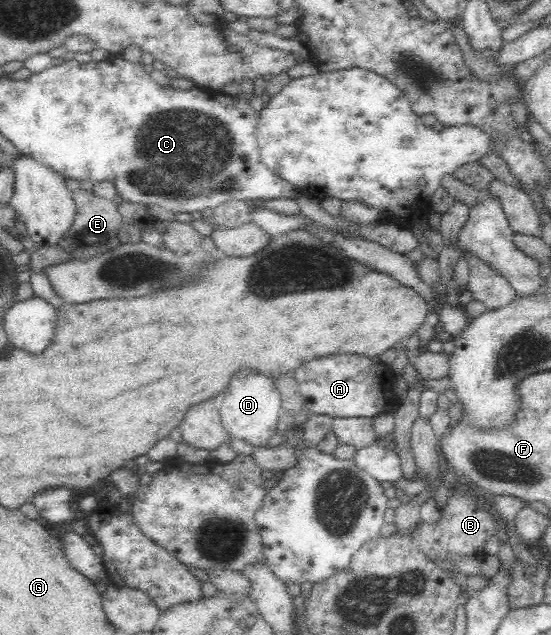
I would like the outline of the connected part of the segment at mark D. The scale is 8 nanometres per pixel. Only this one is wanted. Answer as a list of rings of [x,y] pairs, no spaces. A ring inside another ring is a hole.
[[[242,369],[230,377],[230,383],[219,394],[218,401],[221,424],[232,439],[243,440],[255,447],[264,447],[276,434],[274,425],[280,413],[281,399],[271,377],[252,369]]]

